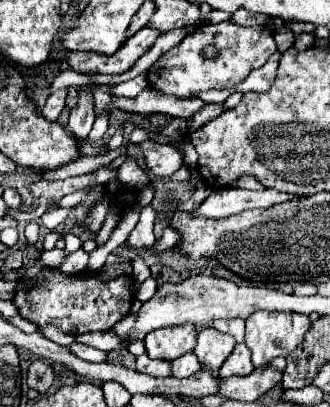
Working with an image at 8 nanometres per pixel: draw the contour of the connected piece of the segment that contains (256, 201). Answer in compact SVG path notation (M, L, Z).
M220 188L216 192L212 192L200 206L198 210L194 210L194 216L206 216L206 218L226 218L226 216L234 216L240 214L244 210L252 210L252 208L272 208L276 204L288 202L296 196L292 194L284 194L272 188L264 188L260 192L252 192L252 190L240 190L240 188Z

